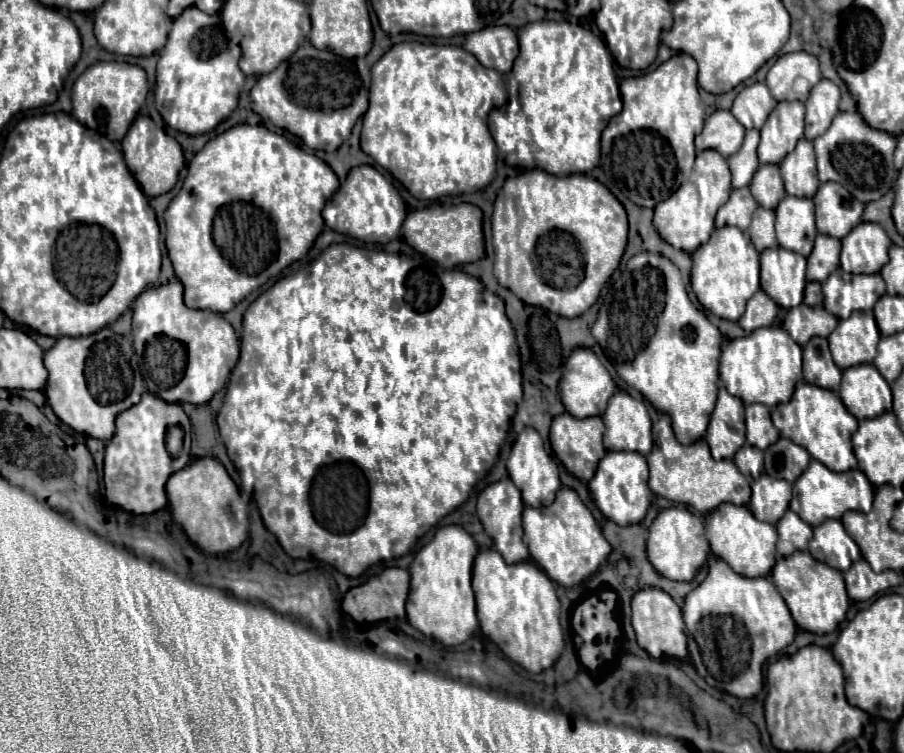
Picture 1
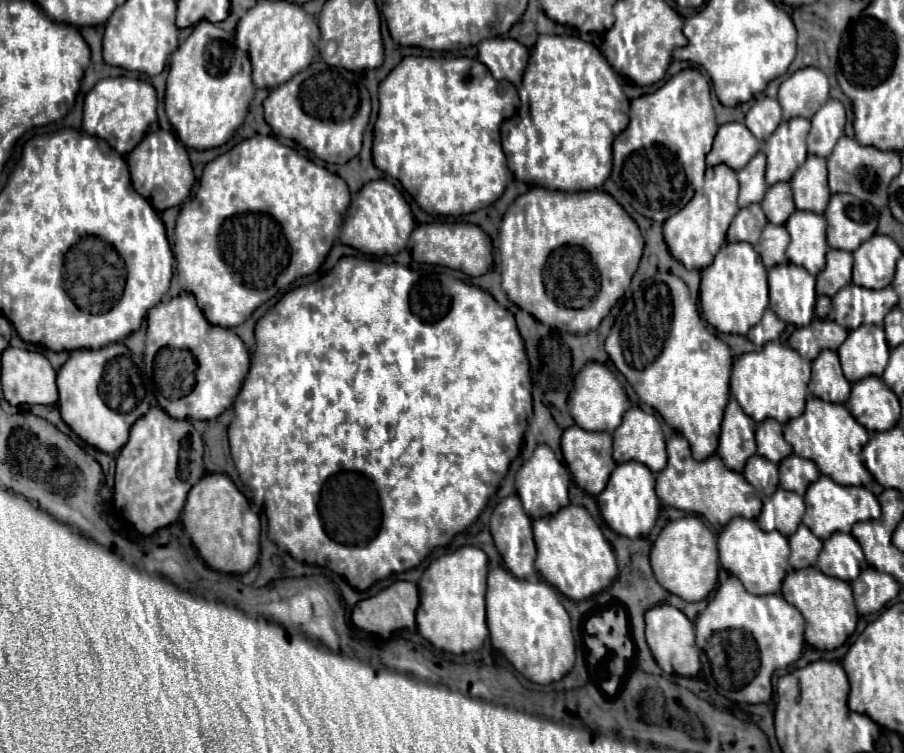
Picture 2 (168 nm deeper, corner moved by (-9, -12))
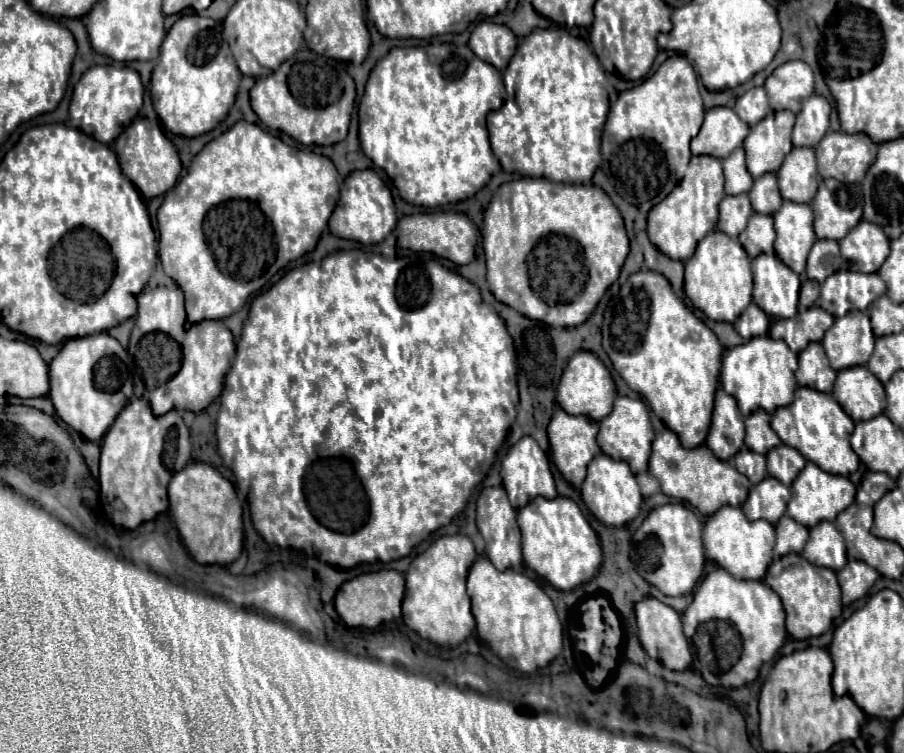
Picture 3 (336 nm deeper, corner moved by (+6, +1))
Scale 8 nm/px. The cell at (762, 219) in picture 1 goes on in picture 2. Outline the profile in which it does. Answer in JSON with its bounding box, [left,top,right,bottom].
[757,224,789,268]

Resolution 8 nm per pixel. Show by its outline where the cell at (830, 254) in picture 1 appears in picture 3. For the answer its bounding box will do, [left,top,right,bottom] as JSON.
[806,239,842,283]

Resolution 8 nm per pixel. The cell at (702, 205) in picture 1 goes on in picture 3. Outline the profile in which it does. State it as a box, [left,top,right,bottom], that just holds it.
[648,155,726,261]

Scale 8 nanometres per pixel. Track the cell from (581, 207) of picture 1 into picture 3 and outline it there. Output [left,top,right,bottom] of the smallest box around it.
[483,177,628,327]

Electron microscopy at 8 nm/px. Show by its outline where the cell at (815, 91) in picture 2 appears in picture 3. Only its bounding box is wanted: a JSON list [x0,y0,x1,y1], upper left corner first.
[764,61,814,113]

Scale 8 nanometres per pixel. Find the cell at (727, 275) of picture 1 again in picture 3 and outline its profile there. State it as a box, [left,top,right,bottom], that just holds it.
[684,231,752,323]

